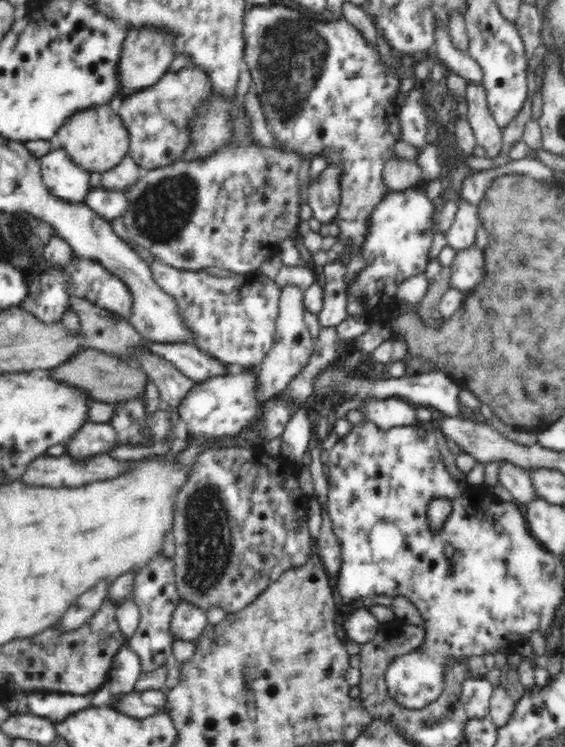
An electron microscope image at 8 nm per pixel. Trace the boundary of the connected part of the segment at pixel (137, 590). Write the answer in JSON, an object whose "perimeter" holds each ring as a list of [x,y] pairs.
{"perimeter":[[[161,552],[134,577],[130,599],[140,609],[140,622],[136,632],[127,639],[127,645],[139,656],[141,672],[152,672],[162,665],[169,665],[172,661],[174,637],[170,631],[170,620],[172,620],[172,613],[176,610],[177,604],[181,601],[174,572],[174,559],[166,558]]]}

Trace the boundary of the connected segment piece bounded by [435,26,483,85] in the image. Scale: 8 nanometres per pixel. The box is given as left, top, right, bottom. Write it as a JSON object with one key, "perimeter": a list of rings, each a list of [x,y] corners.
{"perimeter":[[[438,26],[436,30],[437,57],[444,62],[448,71],[454,72],[465,81],[479,85],[483,82],[483,71],[468,52],[458,50],[450,41],[448,28]]]}

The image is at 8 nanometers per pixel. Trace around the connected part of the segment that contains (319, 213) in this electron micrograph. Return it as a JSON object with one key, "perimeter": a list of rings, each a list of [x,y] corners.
{"perimeter":[[[327,162],[327,168],[318,174],[318,178],[311,178],[311,185],[307,188],[307,204],[312,209],[313,218],[326,223],[334,222],[338,216],[340,171],[333,167],[339,162]]]}

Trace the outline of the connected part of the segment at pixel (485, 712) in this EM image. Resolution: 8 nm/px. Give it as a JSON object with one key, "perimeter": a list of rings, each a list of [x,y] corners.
{"perimeter":[[[470,678],[462,683],[462,693],[459,698],[464,705],[467,717],[472,720],[489,716],[489,701],[493,694],[490,682],[481,678]]]}

